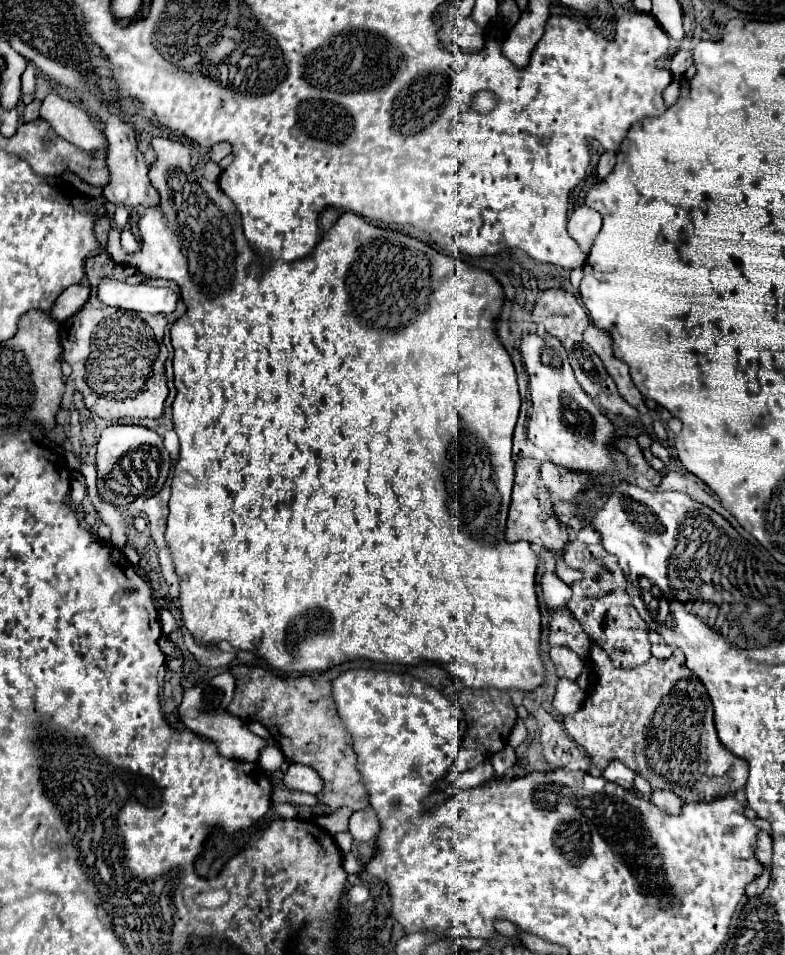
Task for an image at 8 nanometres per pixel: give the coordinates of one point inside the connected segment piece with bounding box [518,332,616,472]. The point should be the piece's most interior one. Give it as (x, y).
(565, 423)

